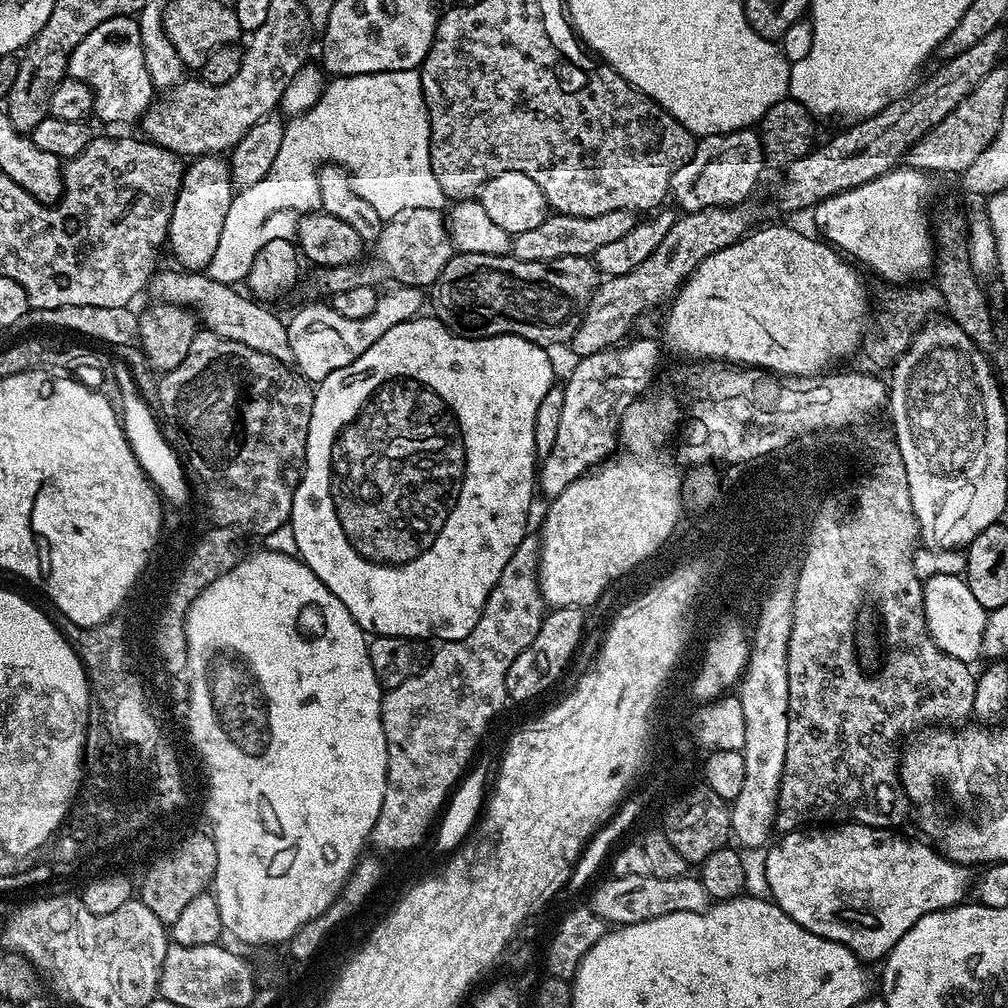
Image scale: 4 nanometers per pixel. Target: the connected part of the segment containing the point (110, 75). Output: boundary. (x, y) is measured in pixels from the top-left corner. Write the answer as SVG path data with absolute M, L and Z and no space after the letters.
M115 16L90 30L68 59L68 76L74 80L81 80L92 91L92 107L94 116L104 124L132 124L141 119L144 113L154 103L154 89L152 79L146 70L146 58L142 54L142 34L140 21L136 16Z

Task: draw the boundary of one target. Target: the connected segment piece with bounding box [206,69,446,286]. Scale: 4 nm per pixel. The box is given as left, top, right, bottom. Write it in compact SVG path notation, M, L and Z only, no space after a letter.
M390 70L329 79L313 108L285 123L282 147L278 149L278 158L274 158L274 166L270 166L266 178L241 187L233 195L230 214L226 214L226 222L222 222L222 235L218 238L218 247L214 249L214 258L210 258L206 275L214 282L239 285L239 280L240 283L247 281L250 266L254 266L254 258L258 258L258 250L262 250L266 242L274 242L274 238L292 240L296 234L296 221L320 208L316 177L321 166L343 168L352 177L354 190L385 218L402 214L402 210L443 209L446 197L430 166L430 122L419 71Z

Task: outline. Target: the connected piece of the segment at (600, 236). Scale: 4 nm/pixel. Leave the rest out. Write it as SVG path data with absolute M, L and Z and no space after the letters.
M611 211L592 218L550 214L539 226L513 237L512 254L522 261L557 260L562 257L591 257L599 247L622 238L638 223L637 215L630 211Z

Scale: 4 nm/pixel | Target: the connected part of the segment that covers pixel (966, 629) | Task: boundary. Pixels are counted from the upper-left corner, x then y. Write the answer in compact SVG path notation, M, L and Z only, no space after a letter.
M936 572L929 580L927 577L923 581L923 586L924 613L926 614L926 626L930 630L930 638L934 638L934 642L946 654L950 654L950 658L958 658L969 666L975 665L975 660L981 659L984 651L983 638L989 609L983 608L978 598L974 598L974 590L970 590L968 581L963 575L955 576L952 572Z

